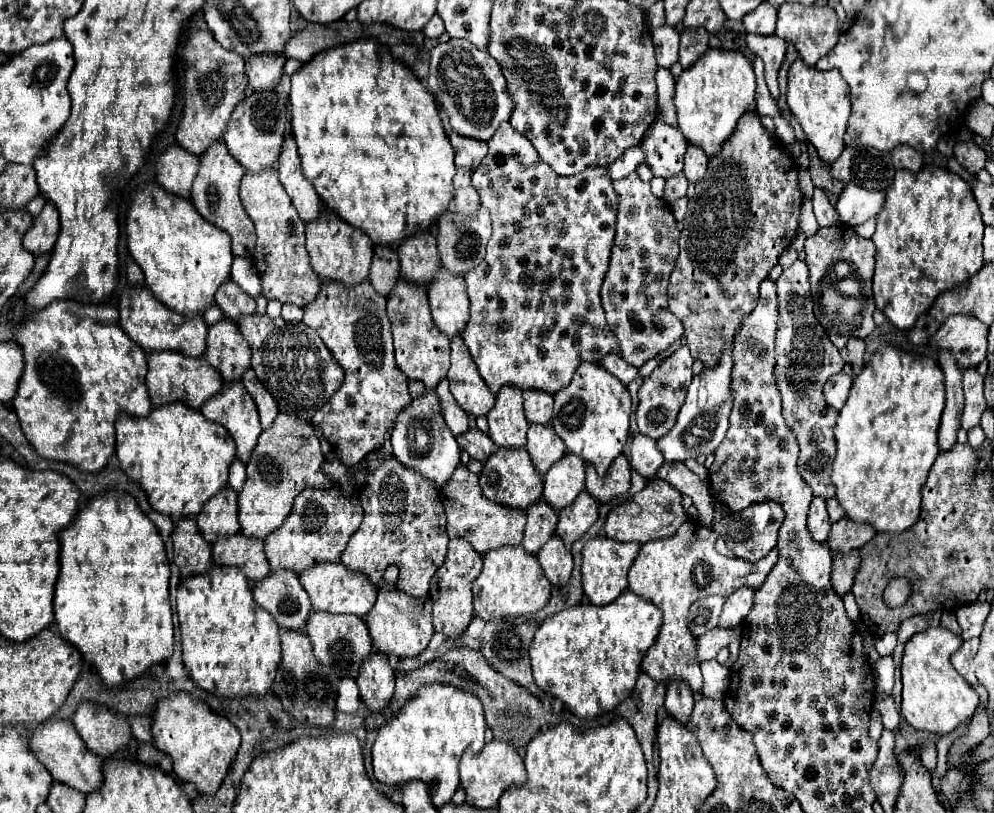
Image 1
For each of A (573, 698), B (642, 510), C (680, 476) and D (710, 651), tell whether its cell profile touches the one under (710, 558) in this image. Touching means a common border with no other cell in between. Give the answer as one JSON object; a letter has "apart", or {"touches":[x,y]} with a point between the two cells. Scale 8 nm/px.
{"A":{"touches":[660,625]},"B":{"touches":[666,536]},"C":{"touches":[704,525]},"D":{"touches":[697,650]}}

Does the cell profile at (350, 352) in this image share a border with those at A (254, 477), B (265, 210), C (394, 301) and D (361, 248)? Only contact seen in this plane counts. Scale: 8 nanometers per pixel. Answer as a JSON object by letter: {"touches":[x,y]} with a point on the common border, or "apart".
{"A":{"touches":[318,440]},"B":{"touches":[316,295]},"C":{"touches":[393,341]},"D":{"touches":[344,285]}}

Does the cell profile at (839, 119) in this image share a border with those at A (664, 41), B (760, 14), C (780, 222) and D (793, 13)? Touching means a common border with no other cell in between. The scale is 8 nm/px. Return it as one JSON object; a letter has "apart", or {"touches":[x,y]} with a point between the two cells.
{"A":"apart","B":"apart","C":"apart","D":{"touches":[806,64]}}

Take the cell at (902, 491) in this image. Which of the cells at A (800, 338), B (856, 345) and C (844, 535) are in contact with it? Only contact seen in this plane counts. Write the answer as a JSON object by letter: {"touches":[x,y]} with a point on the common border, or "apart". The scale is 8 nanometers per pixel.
{"A":{"touches":[834,455]},"B":{"touches":[860,371]},"C":{"touches":[860,522]}}

